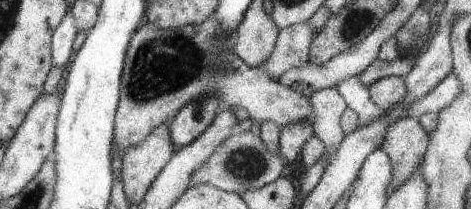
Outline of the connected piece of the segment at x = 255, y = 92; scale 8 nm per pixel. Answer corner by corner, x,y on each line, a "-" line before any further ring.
208,17
200,24
160,30
160,27
144,21
135,30
129,40
123,60
124,70
122,70
119,82
119,101
113,120
111,156
118,154
122,158
126,149
139,143
153,128
162,124
162,121
169,122
183,104
195,102
195,98
202,93
218,97
219,104
224,108
227,106
244,108
249,118
254,118
257,123
270,121
279,127
301,121
312,124
314,117
311,104
303,94
271,79
264,69
248,67
229,47
224,47
224,50
218,52
214,46
210,46
212,37
210,32
213,30
214,22
214,17

